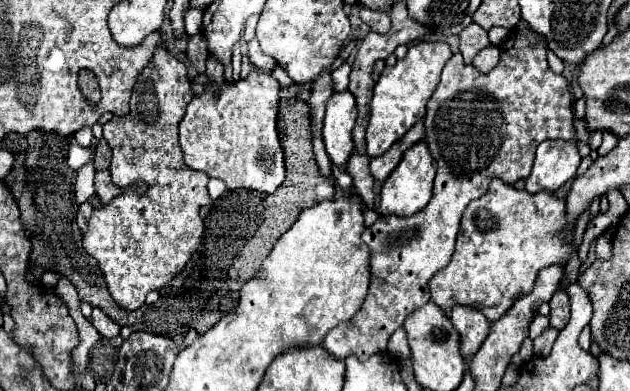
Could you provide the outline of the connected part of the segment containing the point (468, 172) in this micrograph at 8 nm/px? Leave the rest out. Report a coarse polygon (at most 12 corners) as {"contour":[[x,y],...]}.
{"contour":[[530,31],[490,73],[456,53],[426,107],[434,195],[366,227],[370,287],[336,359],[386,351],[430,301],[466,205],[590,147]]}

